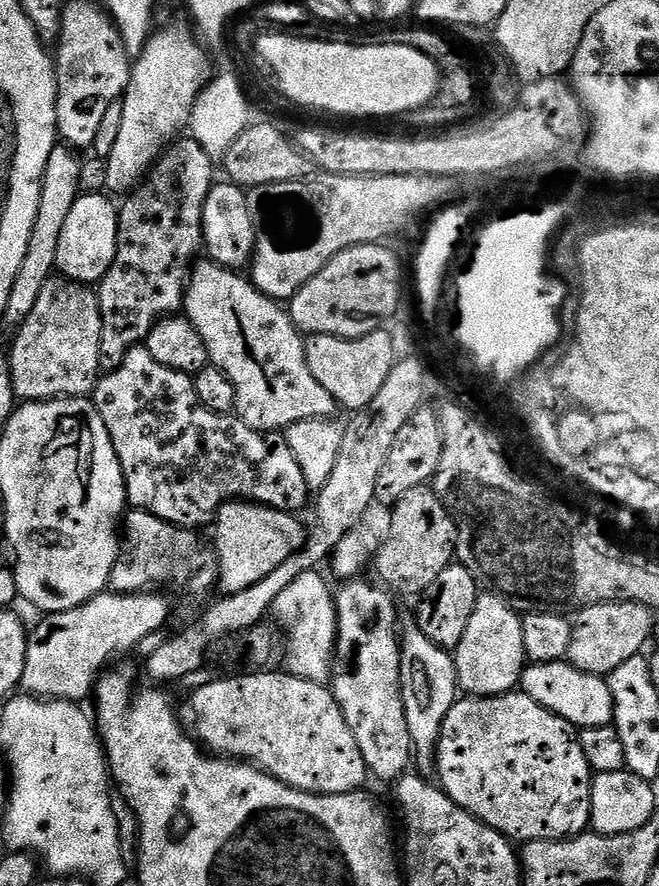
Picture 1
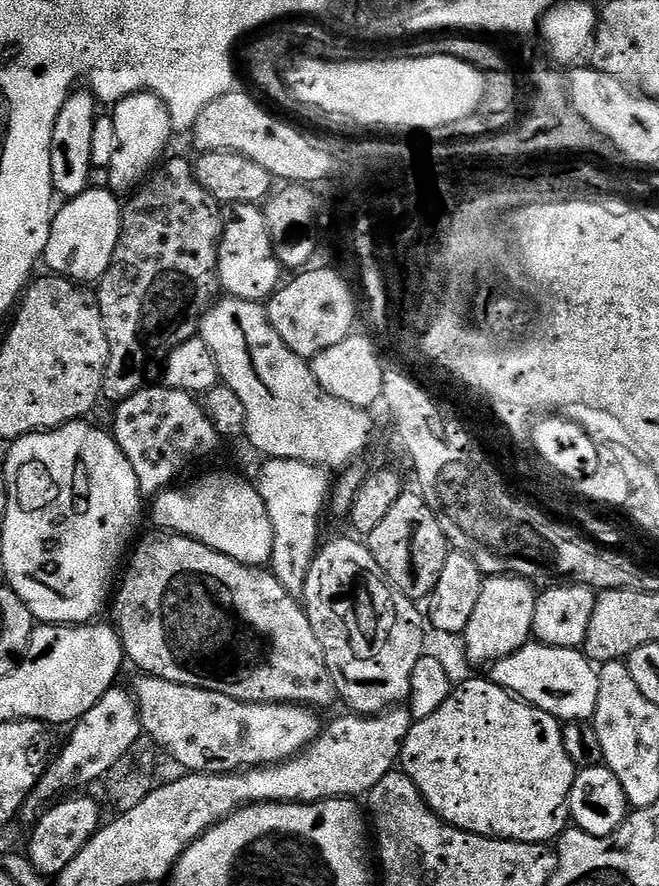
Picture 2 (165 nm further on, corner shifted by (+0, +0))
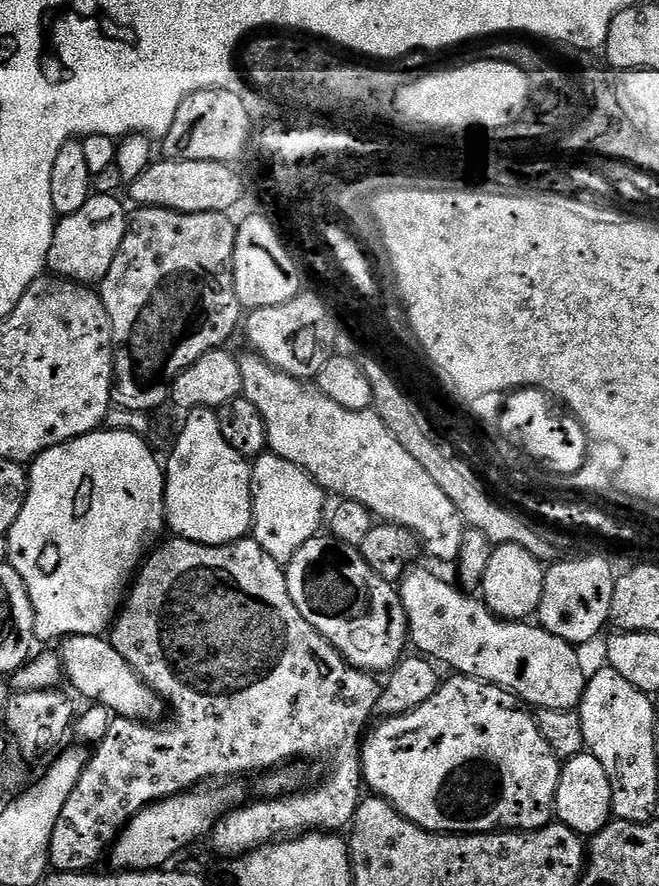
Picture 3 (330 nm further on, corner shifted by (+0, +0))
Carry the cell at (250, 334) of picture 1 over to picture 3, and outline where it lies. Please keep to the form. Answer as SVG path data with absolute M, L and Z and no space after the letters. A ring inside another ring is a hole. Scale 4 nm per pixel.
M247 355L239 357L244 387L242 396L258 406L258 414L262 414L262 422L266 422L271 455L286 458L286 462L294 462L294 466L306 470L306 474L310 474L314 483L320 485L325 493L332 495L333 492L333 497L358 502L366 506L373 517L410 530L420 541L423 551L428 551L434 559L458 561L458 550L466 527L464 519L458 514L458 506L446 498L438 482L422 470L420 463L406 451L406 446L390 434L386 422L382 422L375 410L346 410L338 406L338 402L326 398L315 383L295 380L290 374L279 372L267 364L260 356Z

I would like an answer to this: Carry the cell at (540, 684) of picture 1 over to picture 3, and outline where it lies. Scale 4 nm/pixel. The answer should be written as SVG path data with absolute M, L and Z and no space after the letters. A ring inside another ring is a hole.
M415 568L405 571L403 579L399 581L398 591L408 619L408 638L417 653L431 658L437 665L445 664L446 667L453 668L453 673L504 688L525 705L533 704L528 705L533 709L579 709L580 699L584 697L586 671L580 665L580 656L576 653L579 651L573 645L535 623L502 620L484 605L483 599L461 590L455 583L452 585L439 580L434 573L427 572L424 568Z

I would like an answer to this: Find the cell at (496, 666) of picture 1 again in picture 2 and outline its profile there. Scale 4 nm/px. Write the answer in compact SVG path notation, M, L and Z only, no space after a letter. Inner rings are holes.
M489 576L482 586L482 595L478 598L478 603L474 606L474 615L470 622L466 622L466 630L462 634L464 640L464 652L468 655L468 660L472 664L485 664L491 666L497 660L506 658L514 654L523 644L529 643L533 639L532 627L534 626L534 606L538 592L533 585L521 576Z

